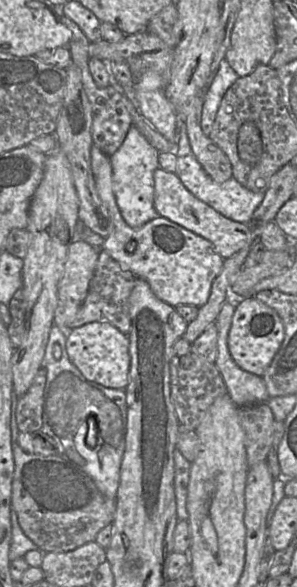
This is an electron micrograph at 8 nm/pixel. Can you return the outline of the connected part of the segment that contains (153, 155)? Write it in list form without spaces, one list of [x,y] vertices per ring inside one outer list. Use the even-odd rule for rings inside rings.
[[[132,125],[119,149],[110,156],[112,186],[116,202],[124,221],[139,228],[154,218],[161,217],[154,207],[154,172],[159,167],[159,152]]]

